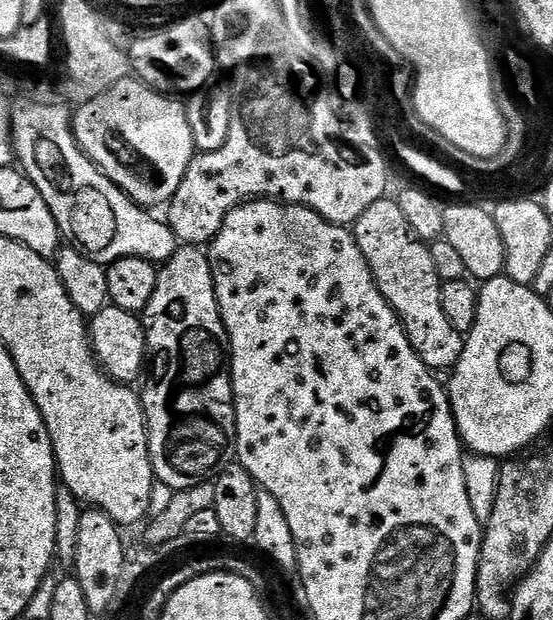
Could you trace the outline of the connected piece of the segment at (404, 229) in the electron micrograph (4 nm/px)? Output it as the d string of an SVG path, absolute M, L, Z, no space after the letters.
M396 199L371 203L371 207L359 215L351 232L367 259L379 291L400 317L407 339L421 362L434 371L452 370L463 355L465 337L455 331L455 327L451 327L451 319L443 315L439 300L443 282L432 262L432 251L426 242L415 235L415 231L411 231L411 223L407 223L403 207L399 207Z

